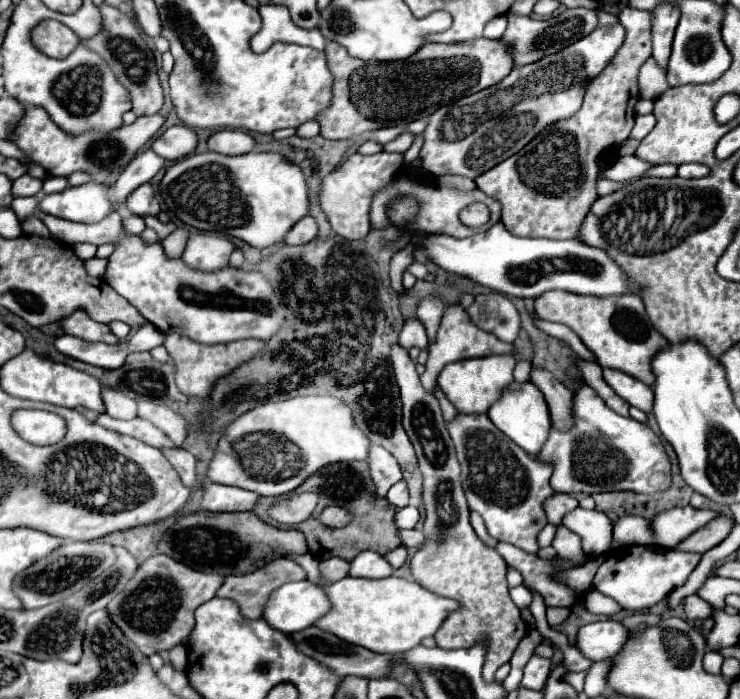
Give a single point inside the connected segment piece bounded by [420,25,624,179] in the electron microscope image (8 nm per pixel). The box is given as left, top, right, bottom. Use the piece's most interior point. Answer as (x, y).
(474, 134)

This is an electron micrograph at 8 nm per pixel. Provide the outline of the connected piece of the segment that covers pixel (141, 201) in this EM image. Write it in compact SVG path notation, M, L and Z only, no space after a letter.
M144 183L142 187L134 189L130 193L130 197L126 199L126 209L140 217L146 217L146 215L156 217L160 213L160 201L158 201L158 193L156 193L154 185Z

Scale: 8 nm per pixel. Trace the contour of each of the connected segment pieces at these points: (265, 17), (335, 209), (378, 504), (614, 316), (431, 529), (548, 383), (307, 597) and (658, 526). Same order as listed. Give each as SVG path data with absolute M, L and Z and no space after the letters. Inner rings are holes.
M260 5L258 13L262 17L262 29L268 31L268 45L274 45L278 41L284 43L296 43L296 45L308 45L312 49L324 51L326 39L318 29L302 29L292 23L290 13L282 5Z
M354 153L352 157L348 157L348 161L344 161L336 171L332 171L324 181L322 181L322 193L320 193L320 205L324 209L324 213L330 219L332 229L346 237L346 239L364 239L370 231L370 219L368 219L368 211L370 211L370 201L374 191L382 189L384 185L388 185L398 169L400 169L400 161L402 155L400 153L376 153L376 155L360 155Z
M354 461L354 463L334 463L328 465L324 469L320 469L318 473L314 473L306 483L300 485L302 491L316 491L320 501L316 511L302 523L292 525L294 529L302 531L306 535L310 553L316 559L328 559L328 557L340 557L340 559L348 559L352 561L360 551L364 549L374 549L380 555L386 555L388 551L400 547L400 535L398 535L398 527L394 523L394 513L396 509L384 499L378 497L374 491L374 483L370 479L370 471L368 471L368 463L364 461ZM328 505L340 505L346 507L354 519L350 525L346 525L344 529L330 529L326 525L320 523L320 511Z
M550 291L534 299L534 311L538 319L568 325L574 333L578 333L584 345L596 355L600 367L620 369L650 387L654 385L650 361L652 355L656 355L656 351L666 345L666 339L650 323L640 297L636 295L582 297L568 291ZM628 311L630 311L630 319L628 319Z
M394 345L390 349L390 359L402 393L402 425L416 449L420 471L424 475L426 521L422 531L426 533L428 541L412 557L410 571L414 581L418 581L422 587L462 603L462 607L454 611L434 635L438 647L468 649L472 645L484 643L490 647L490 661L486 661L486 681L494 681L496 669L510 661L520 639L528 633L528 625L510 599L506 585L506 561L496 553L496 549L486 547L470 525L470 509L466 505L460 483L460 465L456 459L454 443L442 419L438 399L422 387L416 361L410 359L402 345Z
M532 367L530 381L536 383L536 387L544 393L554 425L566 431L572 419L572 391L566 389L550 371L540 367Z
M310 581L286 583L274 591L266 603L264 619L278 631L288 635L312 627L322 615L332 609L324 591Z
M690 505L678 507L656 515L652 521L652 531L660 547L674 549L678 543L682 543L694 531L702 529L714 517L718 517L718 513L712 509L694 509Z

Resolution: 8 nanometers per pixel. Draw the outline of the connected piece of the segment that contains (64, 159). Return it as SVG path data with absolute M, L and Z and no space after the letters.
M26 107L26 115L22 119L22 125L16 129L16 145L28 155L28 159L40 163L50 175L56 177L68 177L76 171L84 171L90 175L100 173L100 169L106 171L122 171L130 159L136 157L138 149L142 149L160 129L164 123L162 115L152 117L138 117L132 125L120 125L114 131L86 131L86 135L70 135L62 131L46 113L42 107Z

